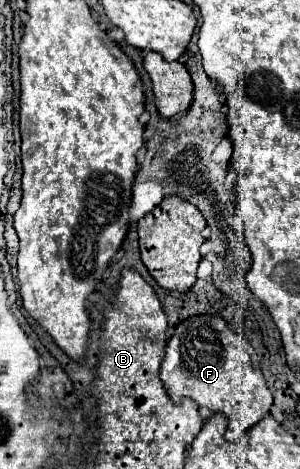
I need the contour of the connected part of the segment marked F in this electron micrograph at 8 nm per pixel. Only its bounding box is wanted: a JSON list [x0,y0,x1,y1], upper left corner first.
[160,316,272,442]

